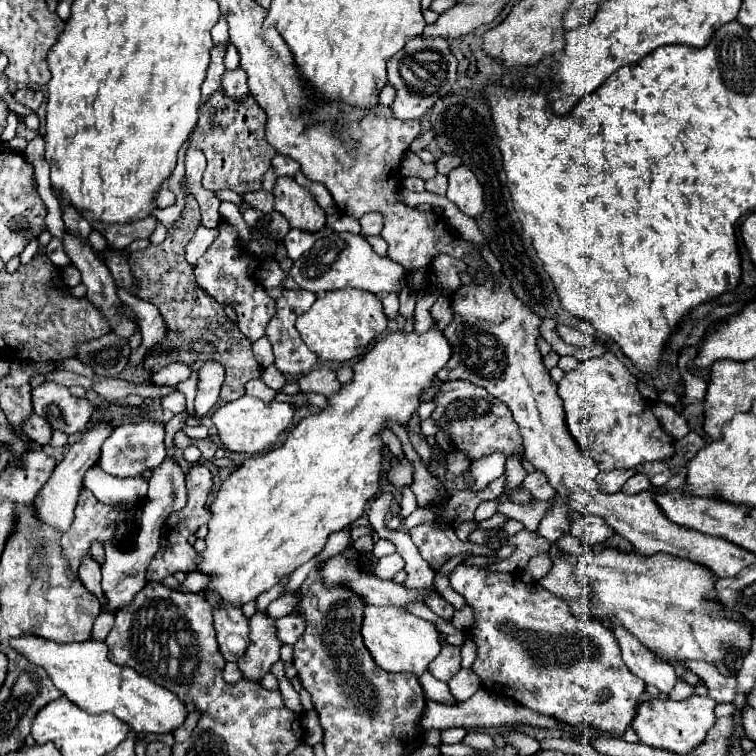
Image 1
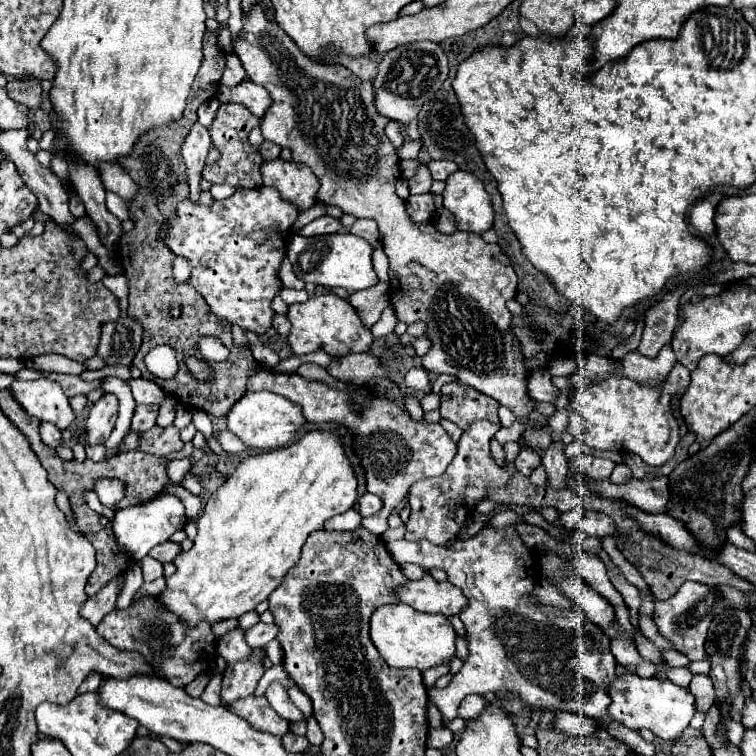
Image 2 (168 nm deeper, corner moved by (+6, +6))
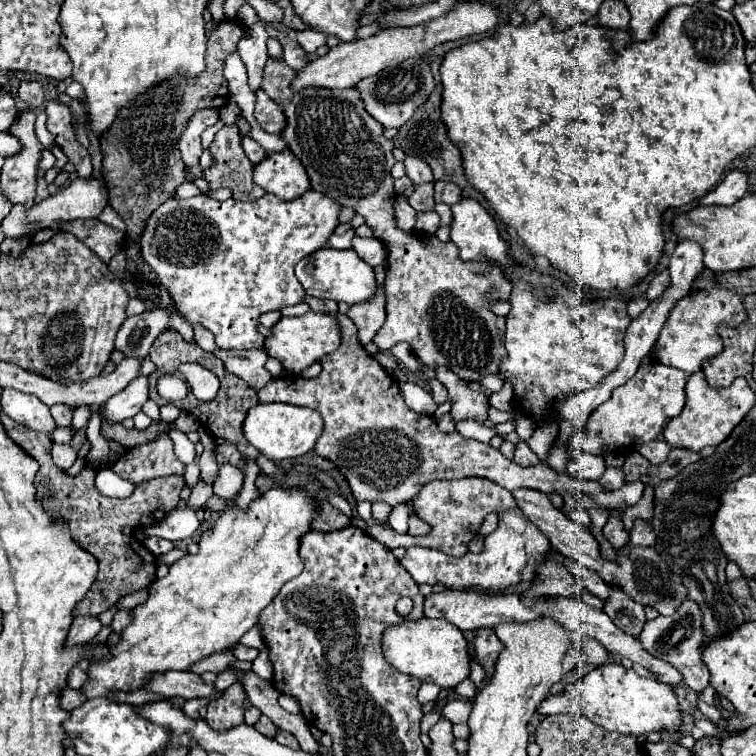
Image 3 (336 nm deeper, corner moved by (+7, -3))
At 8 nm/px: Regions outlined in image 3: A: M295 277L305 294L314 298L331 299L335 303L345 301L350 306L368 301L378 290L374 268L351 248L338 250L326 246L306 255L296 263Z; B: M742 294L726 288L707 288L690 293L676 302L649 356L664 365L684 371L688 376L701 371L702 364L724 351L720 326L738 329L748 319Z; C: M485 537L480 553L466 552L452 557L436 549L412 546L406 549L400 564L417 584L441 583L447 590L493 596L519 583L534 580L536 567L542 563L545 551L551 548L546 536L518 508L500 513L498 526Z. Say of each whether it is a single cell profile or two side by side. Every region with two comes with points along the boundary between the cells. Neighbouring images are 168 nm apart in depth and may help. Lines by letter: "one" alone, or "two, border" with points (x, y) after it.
A: one
B: one
C: one

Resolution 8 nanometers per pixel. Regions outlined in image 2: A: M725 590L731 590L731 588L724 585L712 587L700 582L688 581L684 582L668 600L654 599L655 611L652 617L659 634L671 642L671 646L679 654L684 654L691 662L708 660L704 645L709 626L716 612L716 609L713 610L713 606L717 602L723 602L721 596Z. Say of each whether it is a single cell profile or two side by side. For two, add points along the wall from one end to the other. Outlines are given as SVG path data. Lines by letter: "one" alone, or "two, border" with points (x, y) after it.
A: one

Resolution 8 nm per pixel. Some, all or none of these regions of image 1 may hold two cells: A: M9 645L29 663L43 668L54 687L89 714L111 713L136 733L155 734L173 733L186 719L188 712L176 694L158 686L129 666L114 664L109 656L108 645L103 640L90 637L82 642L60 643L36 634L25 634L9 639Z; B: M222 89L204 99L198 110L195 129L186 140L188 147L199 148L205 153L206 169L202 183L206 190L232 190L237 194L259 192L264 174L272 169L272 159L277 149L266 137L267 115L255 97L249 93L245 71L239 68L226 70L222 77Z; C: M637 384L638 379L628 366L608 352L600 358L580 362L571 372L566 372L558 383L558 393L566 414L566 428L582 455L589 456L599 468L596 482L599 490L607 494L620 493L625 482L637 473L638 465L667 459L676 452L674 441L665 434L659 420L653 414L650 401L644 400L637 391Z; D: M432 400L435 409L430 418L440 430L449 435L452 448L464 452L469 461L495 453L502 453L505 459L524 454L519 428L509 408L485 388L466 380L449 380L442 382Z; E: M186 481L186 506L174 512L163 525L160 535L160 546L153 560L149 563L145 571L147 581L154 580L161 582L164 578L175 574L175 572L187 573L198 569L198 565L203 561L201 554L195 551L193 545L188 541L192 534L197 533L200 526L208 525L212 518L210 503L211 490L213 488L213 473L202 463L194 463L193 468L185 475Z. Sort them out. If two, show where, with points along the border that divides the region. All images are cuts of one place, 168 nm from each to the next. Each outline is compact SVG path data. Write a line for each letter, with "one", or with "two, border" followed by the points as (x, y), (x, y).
A: one
B: two, border (221, 89), (229, 96), (237, 99), (241, 99), (250, 93)
C: two, border (635, 469), (629, 467), (599, 471)
D: one
E: one

